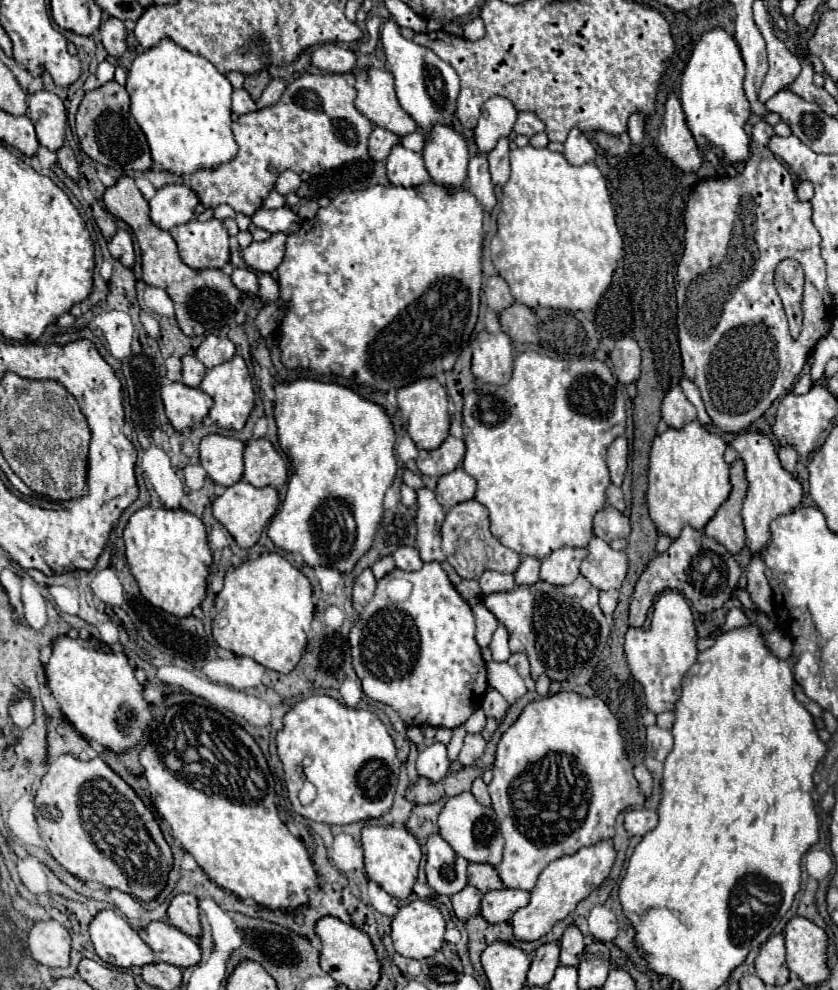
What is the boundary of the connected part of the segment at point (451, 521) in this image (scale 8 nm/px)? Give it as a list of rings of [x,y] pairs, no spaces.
[[[477,500],[461,502],[453,506],[443,524],[441,524],[441,536],[443,536],[443,552],[449,560],[449,564],[455,568],[455,572],[465,580],[479,580],[485,570],[497,570],[497,572],[515,572],[521,558],[511,548],[503,546],[491,532],[489,532],[489,514],[483,504]]]

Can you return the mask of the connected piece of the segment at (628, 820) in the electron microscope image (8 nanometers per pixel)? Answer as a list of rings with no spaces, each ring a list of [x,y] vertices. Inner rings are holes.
[[[635,808],[625,814],[625,830],[633,836],[643,836],[657,826],[657,812],[647,808]]]

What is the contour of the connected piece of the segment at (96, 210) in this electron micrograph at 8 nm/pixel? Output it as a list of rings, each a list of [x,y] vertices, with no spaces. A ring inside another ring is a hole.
[[[93,202],[93,218],[95,218],[101,234],[105,236],[105,240],[111,240],[117,232],[117,224],[113,220],[113,214],[107,212],[101,202]]]

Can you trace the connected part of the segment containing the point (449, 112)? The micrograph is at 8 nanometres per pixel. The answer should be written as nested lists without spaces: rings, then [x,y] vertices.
[[[393,20],[385,22],[381,32],[381,42],[387,56],[387,70],[391,70],[391,74],[395,76],[395,90],[403,110],[425,132],[429,132],[433,124],[451,126],[455,120],[457,94],[459,94],[457,72],[447,62],[443,62],[433,50],[417,46],[411,40],[405,40],[399,32],[399,26]]]

